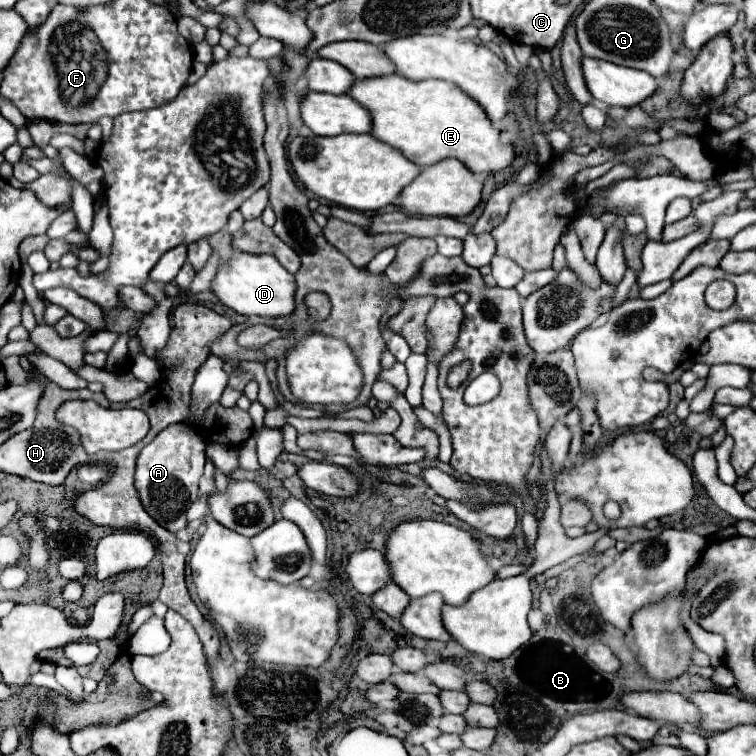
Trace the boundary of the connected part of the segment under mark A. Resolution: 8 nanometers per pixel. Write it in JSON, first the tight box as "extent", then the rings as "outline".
{"extent":[135,423,206,532],"outline":[[[186,423],[170,424],[164,428],[138,456],[136,460],[135,486],[146,512],[166,530],[178,532],[186,526],[182,514],[190,502],[198,498],[198,482],[206,462],[206,442],[194,426]]]}

